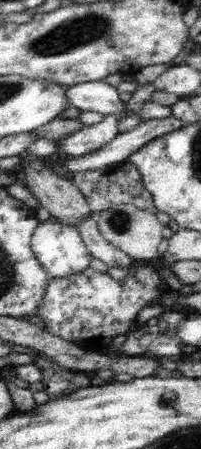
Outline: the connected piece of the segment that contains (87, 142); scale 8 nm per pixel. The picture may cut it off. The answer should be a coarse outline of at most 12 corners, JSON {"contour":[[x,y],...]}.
{"contour":[[119,115],[83,126],[55,141],[59,153],[79,158],[103,149],[120,133]]}

